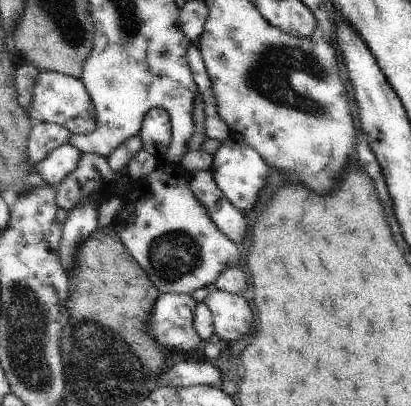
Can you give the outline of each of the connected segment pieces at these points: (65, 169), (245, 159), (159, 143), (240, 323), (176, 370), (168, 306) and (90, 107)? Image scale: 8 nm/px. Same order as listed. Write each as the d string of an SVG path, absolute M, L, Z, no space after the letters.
M69 142L53 150L43 161L37 164L37 173L45 182L62 182L81 159L82 152Z
M244 138L226 139L213 156L210 170L222 194L240 212L250 212L256 208L258 194L262 188L266 188L266 182L268 182L268 168L258 151L249 147Z
M162 107L150 109L139 132L143 149L163 164L172 146L173 127L169 112Z
M214 289L203 303L211 310L215 338L238 342L250 332L254 316L244 298Z
M205 362L174 363L159 376L160 387L193 387L208 385L222 388L222 372L218 366Z
M162 293L149 320L149 333L160 346L175 352L193 351L202 340L194 328L197 302L188 293Z
M40 71L33 88L33 101L28 109L32 124L56 123L65 126L74 135L87 135L97 126L97 110L82 79L56 71Z

